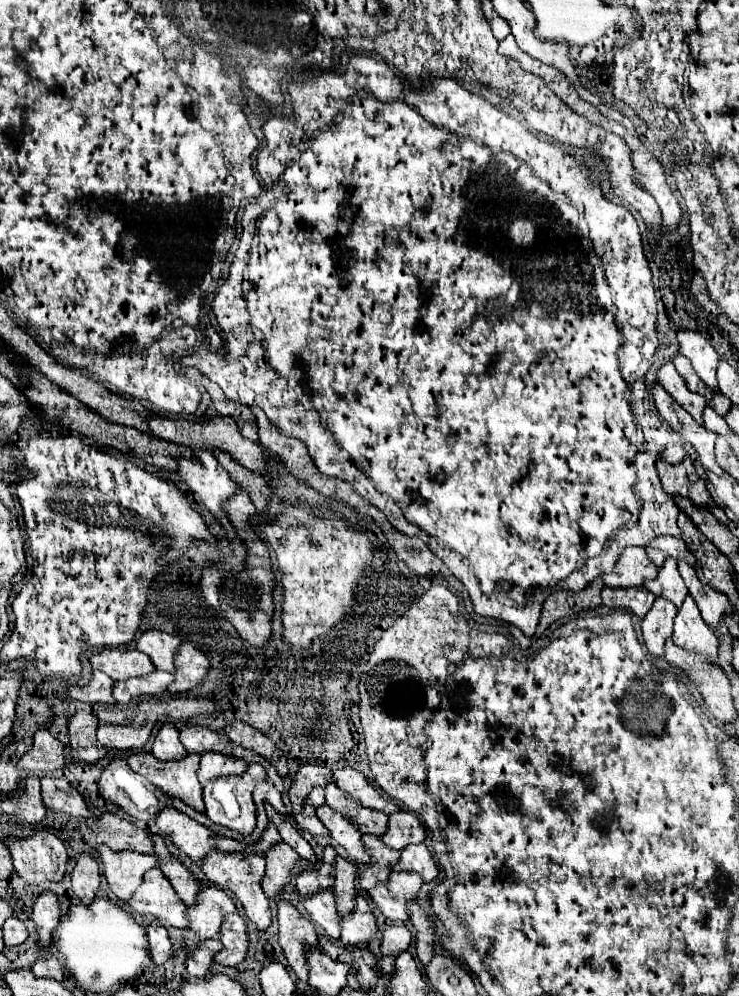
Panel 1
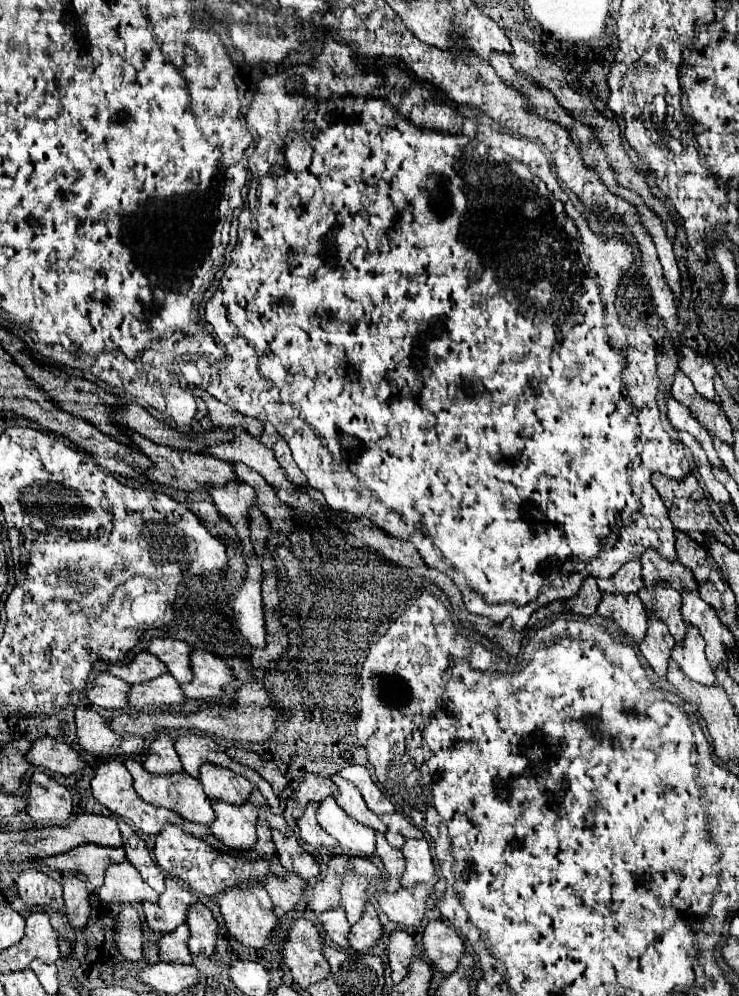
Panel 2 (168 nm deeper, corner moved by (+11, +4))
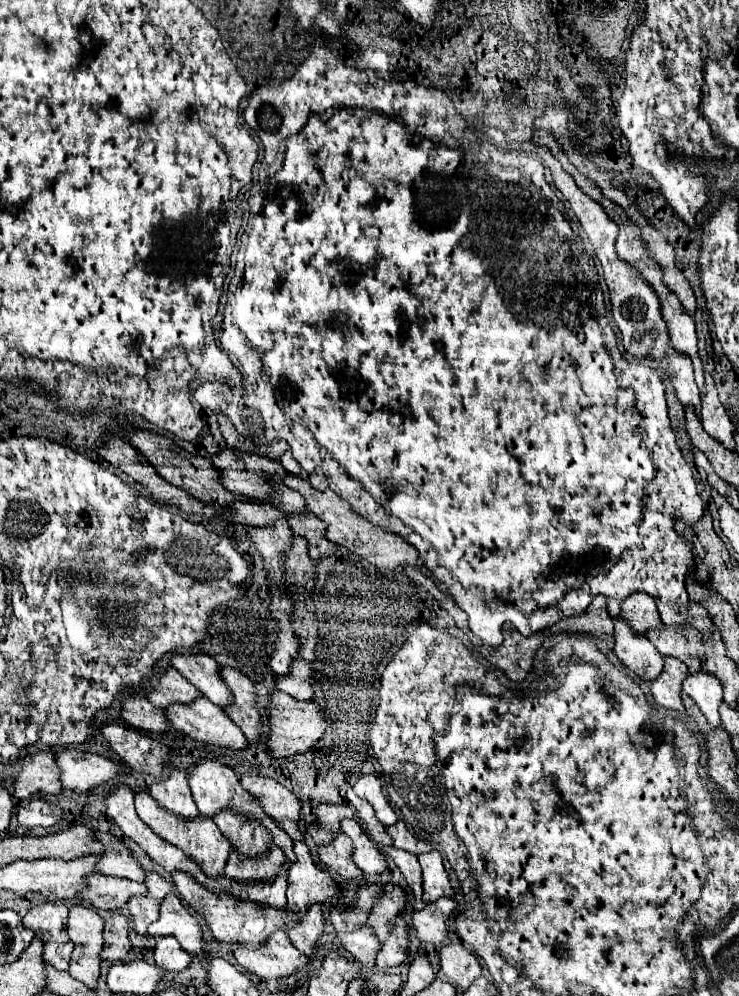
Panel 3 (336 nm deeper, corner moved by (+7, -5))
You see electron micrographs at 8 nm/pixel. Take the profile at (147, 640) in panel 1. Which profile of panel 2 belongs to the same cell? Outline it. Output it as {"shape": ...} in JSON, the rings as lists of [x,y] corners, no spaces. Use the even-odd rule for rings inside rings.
{"shape":[[[166,637],[166,639],[152,639],[148,651],[156,655],[162,663],[166,663],[168,671],[178,679],[178,683],[192,681],[192,665],[190,665],[190,655],[194,651],[192,645]]]}

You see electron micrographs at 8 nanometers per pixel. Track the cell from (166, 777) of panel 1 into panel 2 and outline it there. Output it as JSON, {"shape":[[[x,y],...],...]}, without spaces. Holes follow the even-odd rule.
{"shape":[[[126,759],[124,761],[126,769],[130,771],[132,779],[134,779],[134,789],[136,793],[140,795],[142,801],[146,803],[152,803],[156,807],[166,807],[174,813],[178,813],[180,817],[188,819],[188,821],[194,821],[194,823],[200,823],[200,825],[210,825],[214,821],[214,809],[210,805],[210,799],[206,797],[206,793],[202,791],[202,785],[198,779],[190,777],[190,775],[166,775],[166,777],[160,777],[160,775],[150,775],[138,761],[134,759]]]}

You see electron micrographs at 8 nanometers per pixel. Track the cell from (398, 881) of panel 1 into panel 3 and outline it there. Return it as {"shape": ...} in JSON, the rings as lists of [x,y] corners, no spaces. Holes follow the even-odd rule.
{"shape":[[[440,898],[434,902],[428,902],[422,910],[412,912],[412,924],[414,934],[420,942],[430,944],[442,944],[448,934],[448,918],[456,910],[454,898]]]}

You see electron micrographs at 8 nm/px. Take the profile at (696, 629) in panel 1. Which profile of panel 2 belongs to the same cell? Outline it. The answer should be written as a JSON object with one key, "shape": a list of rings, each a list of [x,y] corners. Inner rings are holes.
{"shape":[[[690,627],[686,631],[684,643],[676,643],[676,647],[672,651],[672,659],[684,671],[684,675],[690,677],[692,681],[702,683],[702,685],[716,683],[714,669],[710,667],[710,663],[704,655],[704,639],[702,639],[702,635],[698,635],[698,631],[694,631],[694,627]]]}

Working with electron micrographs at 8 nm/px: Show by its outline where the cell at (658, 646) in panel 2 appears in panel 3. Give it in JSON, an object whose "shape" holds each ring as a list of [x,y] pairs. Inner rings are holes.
{"shape":[[[666,656],[662,674],[650,682],[654,700],[664,708],[684,712],[684,706],[680,700],[680,690],[682,690],[682,680],[686,674],[688,674],[688,668],[686,668],[686,664],[682,664],[682,660]]]}

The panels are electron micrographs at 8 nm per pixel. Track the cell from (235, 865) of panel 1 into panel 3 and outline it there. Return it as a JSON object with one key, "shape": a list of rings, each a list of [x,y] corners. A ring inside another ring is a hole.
{"shape":[[[280,928],[272,934],[272,938],[262,942],[258,950],[248,950],[244,944],[232,944],[232,952],[240,966],[258,974],[262,980],[294,974],[308,964],[308,956],[298,952]]]}

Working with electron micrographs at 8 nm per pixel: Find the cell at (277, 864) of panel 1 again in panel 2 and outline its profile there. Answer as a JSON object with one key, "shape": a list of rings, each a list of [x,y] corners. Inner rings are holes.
{"shape":[[[288,875],[286,883],[280,883],[276,877],[270,877],[266,881],[266,891],[272,897],[278,917],[284,917],[286,913],[296,911],[300,907],[300,899],[304,895],[304,889],[306,889],[306,883],[294,875]]]}

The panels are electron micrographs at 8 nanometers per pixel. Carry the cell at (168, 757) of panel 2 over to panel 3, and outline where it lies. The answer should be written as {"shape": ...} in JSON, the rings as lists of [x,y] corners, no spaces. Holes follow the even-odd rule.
{"shape":[[[170,768],[170,776],[162,784],[152,784],[150,794],[160,802],[160,806],[174,814],[184,818],[194,818],[200,814],[192,798],[186,774],[178,768]]]}

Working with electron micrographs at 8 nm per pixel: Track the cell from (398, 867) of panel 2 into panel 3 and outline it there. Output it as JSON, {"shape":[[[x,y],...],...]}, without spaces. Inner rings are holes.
{"shape":[[[384,846],[382,848],[384,854],[388,854],[394,864],[400,868],[402,876],[406,878],[408,882],[408,888],[412,892],[412,906],[418,910],[424,906],[424,902],[420,900],[422,896],[422,870],[420,870],[420,864],[418,864],[418,858],[410,852],[404,852],[404,850],[398,850],[394,846]]]}

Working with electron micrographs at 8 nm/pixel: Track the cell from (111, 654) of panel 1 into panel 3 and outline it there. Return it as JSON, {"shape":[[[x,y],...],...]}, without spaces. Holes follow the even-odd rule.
{"shape":[[[166,668],[160,674],[158,684],[146,694],[146,698],[158,708],[166,708],[170,704],[188,704],[198,696],[202,694],[174,668]]]}

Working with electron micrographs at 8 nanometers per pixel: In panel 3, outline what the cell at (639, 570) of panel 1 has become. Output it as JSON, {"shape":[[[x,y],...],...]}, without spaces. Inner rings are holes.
{"shape":[[[634,592],[624,600],[608,598],[608,612],[610,612],[610,616],[622,616],[622,618],[630,620],[632,628],[642,634],[650,628],[662,626],[654,598],[646,592]]]}

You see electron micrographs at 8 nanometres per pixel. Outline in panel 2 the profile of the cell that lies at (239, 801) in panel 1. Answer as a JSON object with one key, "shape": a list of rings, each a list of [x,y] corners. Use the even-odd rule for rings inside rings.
{"shape":[[[254,789],[254,793],[250,795],[248,803],[244,805],[228,805],[228,803],[212,803],[214,813],[216,813],[216,821],[210,825],[212,833],[216,835],[216,839],[222,841],[222,845],[232,847],[232,849],[252,849],[256,845],[256,823],[258,823],[258,811],[266,805],[264,797],[260,795],[258,789]]]}

